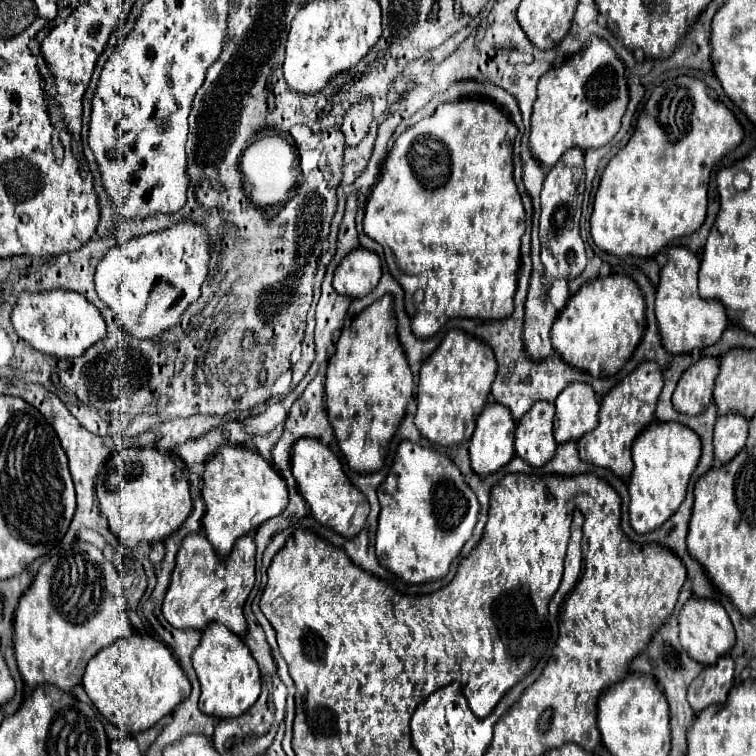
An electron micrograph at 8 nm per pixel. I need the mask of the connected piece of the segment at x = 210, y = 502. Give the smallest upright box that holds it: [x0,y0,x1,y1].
[201,444,287,558]

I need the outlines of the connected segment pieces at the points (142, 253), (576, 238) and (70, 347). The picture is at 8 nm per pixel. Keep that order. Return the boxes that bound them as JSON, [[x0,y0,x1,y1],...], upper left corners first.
[[95,222,209,340],[539,148,587,286],[11,290,107,360]]

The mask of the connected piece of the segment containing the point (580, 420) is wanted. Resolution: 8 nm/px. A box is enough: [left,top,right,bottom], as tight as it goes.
[555,382,599,444]

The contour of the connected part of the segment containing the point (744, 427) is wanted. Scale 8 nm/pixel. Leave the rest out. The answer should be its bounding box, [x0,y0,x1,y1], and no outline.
[713,414,749,464]

